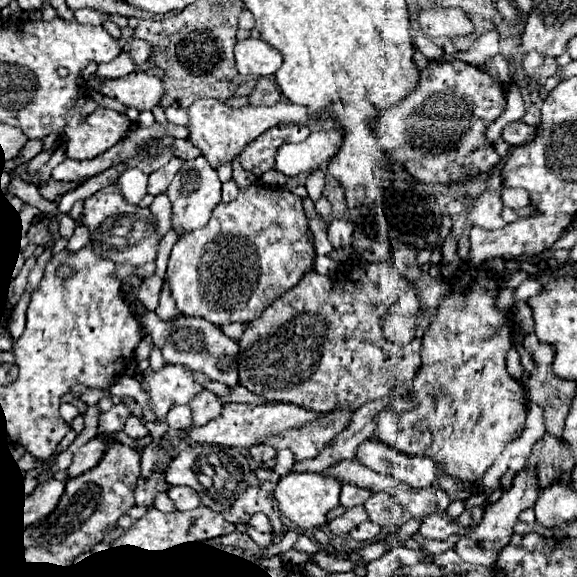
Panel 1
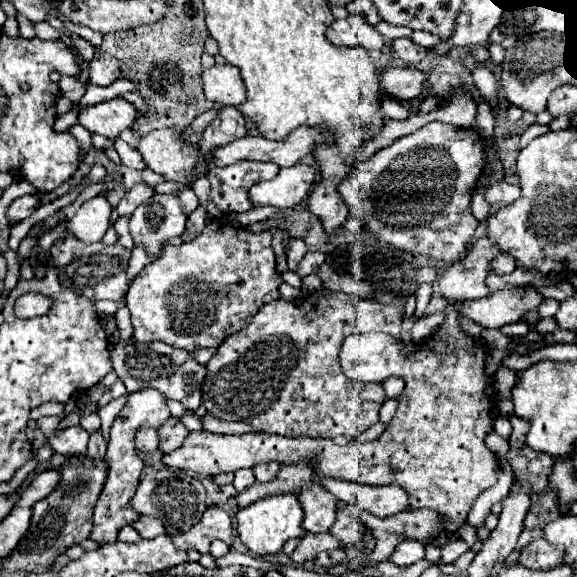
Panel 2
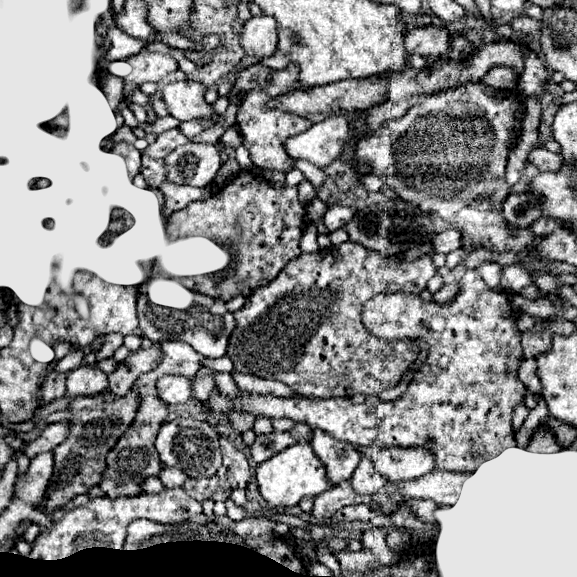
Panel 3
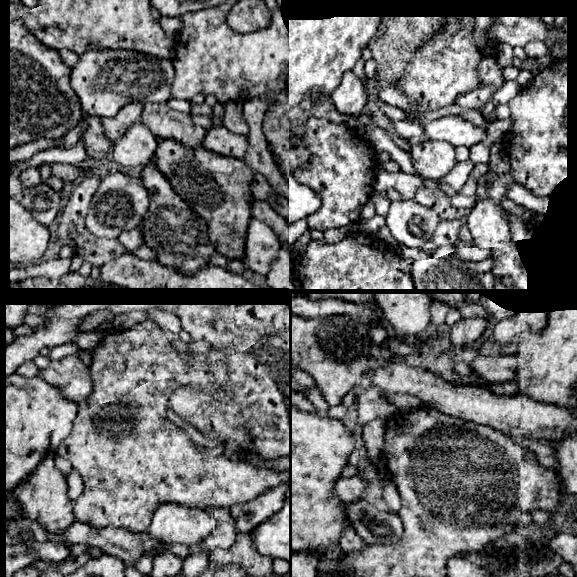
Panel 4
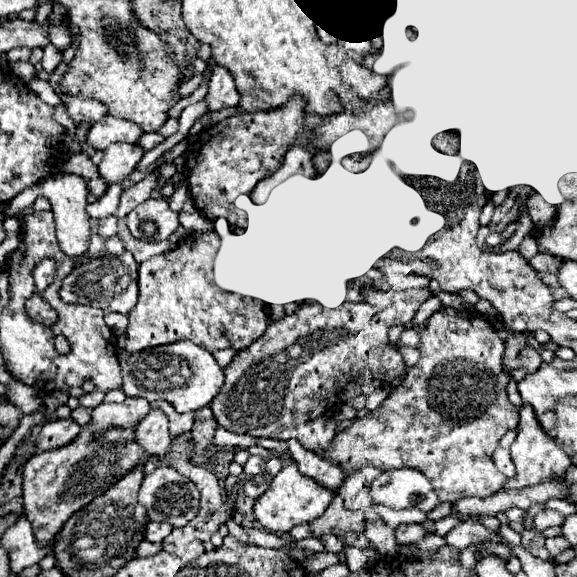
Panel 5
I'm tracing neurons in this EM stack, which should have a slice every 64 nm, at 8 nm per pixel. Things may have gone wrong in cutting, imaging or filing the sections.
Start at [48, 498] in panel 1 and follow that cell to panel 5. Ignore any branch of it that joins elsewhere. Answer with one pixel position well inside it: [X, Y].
[24, 552]

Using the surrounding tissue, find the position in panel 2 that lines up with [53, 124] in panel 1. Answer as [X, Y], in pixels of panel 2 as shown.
[15, 148]

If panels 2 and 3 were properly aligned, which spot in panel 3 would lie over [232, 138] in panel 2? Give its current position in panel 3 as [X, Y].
[265, 93]

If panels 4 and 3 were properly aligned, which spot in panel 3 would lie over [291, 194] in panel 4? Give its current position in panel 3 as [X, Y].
[315, 138]

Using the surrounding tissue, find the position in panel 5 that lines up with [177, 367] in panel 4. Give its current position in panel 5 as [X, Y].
[420, 347]

